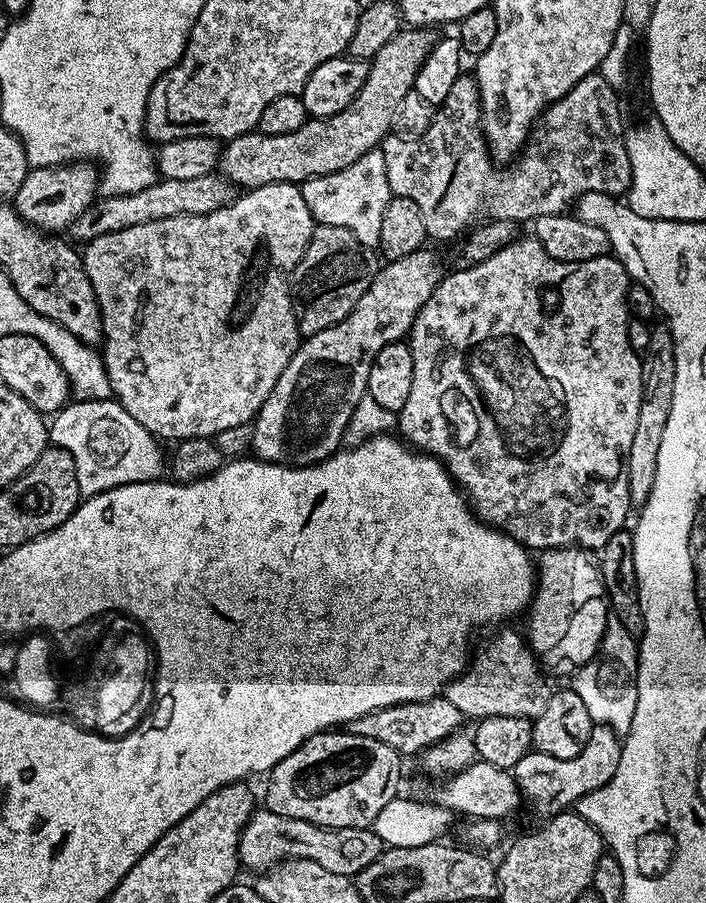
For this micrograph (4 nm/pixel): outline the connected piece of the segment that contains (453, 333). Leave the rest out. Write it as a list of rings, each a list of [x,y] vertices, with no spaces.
[[[518,238],[498,250],[494,258],[486,258],[486,262],[455,271],[441,279],[412,323],[410,347],[414,358],[414,382],[410,382],[406,406],[402,406],[398,414],[399,435],[411,447],[444,463],[446,471],[470,501],[477,520],[504,532],[525,548],[604,548],[606,542],[610,542],[610,534],[621,531],[627,525],[624,523],[633,507],[630,502],[628,459],[634,429],[638,426],[638,406],[642,406],[644,361],[641,353],[630,346],[628,337],[630,277],[627,270],[611,254],[590,258],[586,262],[562,262],[550,258],[535,238]]]

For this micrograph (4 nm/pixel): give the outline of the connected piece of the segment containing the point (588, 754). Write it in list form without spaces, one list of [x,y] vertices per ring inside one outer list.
[[[598,724],[593,727],[590,738],[586,738],[586,746],[582,746],[582,754],[578,754],[578,758],[550,758],[529,754],[510,771],[516,777],[516,785],[520,787],[521,797],[526,804],[540,818],[547,818],[571,809],[583,796],[606,786],[606,782],[614,778],[614,770],[618,770],[621,743],[621,737],[617,736],[614,729]]]

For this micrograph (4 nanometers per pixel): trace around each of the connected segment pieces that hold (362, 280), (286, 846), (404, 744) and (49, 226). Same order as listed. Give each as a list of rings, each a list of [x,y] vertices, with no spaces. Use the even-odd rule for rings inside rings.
[[[316,224],[313,227],[310,242],[290,277],[292,309],[296,312],[296,326],[300,330],[301,337],[313,336],[345,320],[354,310],[358,298],[362,298],[362,294],[366,294],[370,282],[374,282],[381,267],[381,257],[373,249],[358,242],[358,238],[354,238],[354,234],[350,234],[350,230],[346,230],[342,226]]]
[[[257,810],[244,823],[244,829],[240,835],[240,862],[245,869],[267,870],[279,864],[281,860],[313,860],[318,862],[318,866],[331,870],[333,874],[354,878],[359,872],[366,870],[366,866],[370,866],[374,858],[382,855],[385,847],[382,838],[378,838],[378,834],[371,828],[319,828],[317,824],[311,824],[305,820],[295,820],[267,810]]]
[[[441,694],[422,702],[398,703],[380,711],[368,712],[362,718],[352,719],[346,730],[355,736],[374,738],[375,741],[393,746],[397,753],[408,758],[412,754],[419,755],[450,733],[459,731],[463,722],[461,711]]]
[[[92,162],[59,164],[53,168],[32,168],[26,174],[26,182],[18,189],[14,207],[27,224],[33,224],[45,234],[60,234],[71,229],[74,218],[82,214],[97,199],[100,172]]]

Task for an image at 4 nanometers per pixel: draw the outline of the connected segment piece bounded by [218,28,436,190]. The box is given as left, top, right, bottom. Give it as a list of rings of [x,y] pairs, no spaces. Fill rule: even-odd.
[[[404,28],[394,38],[390,38],[369,63],[366,82],[362,82],[362,90],[358,90],[354,102],[350,102],[346,110],[338,110],[338,114],[333,116],[310,118],[298,130],[294,130],[294,134],[264,136],[259,130],[253,130],[227,141],[220,149],[219,175],[226,177],[240,190],[261,188],[267,184],[299,186],[315,176],[325,176],[334,174],[338,170],[346,170],[346,166],[358,162],[362,154],[377,151],[391,133],[394,113],[397,112],[402,98],[406,98],[406,94],[413,92],[418,70],[422,70],[426,58],[432,52],[436,36],[431,32],[433,31],[428,28]]]

